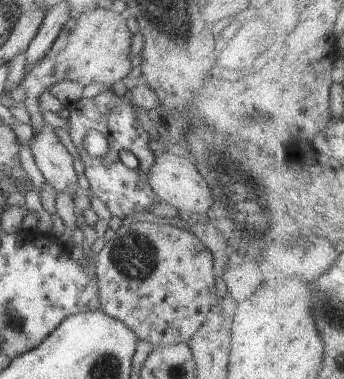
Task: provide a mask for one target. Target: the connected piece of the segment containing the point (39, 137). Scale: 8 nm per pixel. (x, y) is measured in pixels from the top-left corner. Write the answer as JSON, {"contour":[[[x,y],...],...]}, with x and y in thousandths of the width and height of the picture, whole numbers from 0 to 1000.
{"contour":[[[142,327],[119,348],[99,348],[84,375],[102,427],[145,485],[169,507],[189,507],[218,522],[224,454],[212,441],[212,414],[172,369],[160,338]]]}

